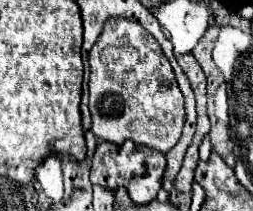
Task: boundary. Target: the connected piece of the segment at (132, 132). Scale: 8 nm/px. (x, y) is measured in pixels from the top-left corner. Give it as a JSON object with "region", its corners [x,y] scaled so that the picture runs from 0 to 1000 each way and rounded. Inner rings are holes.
{"region":[[[439,90],[352,242],[352,526],[368,640],[399,668],[486,687],[518,659],[660,725],[715,649],[731,517],[723,450],[692,393],[684,327],[636,251],[628,204],[510,90]]]}

